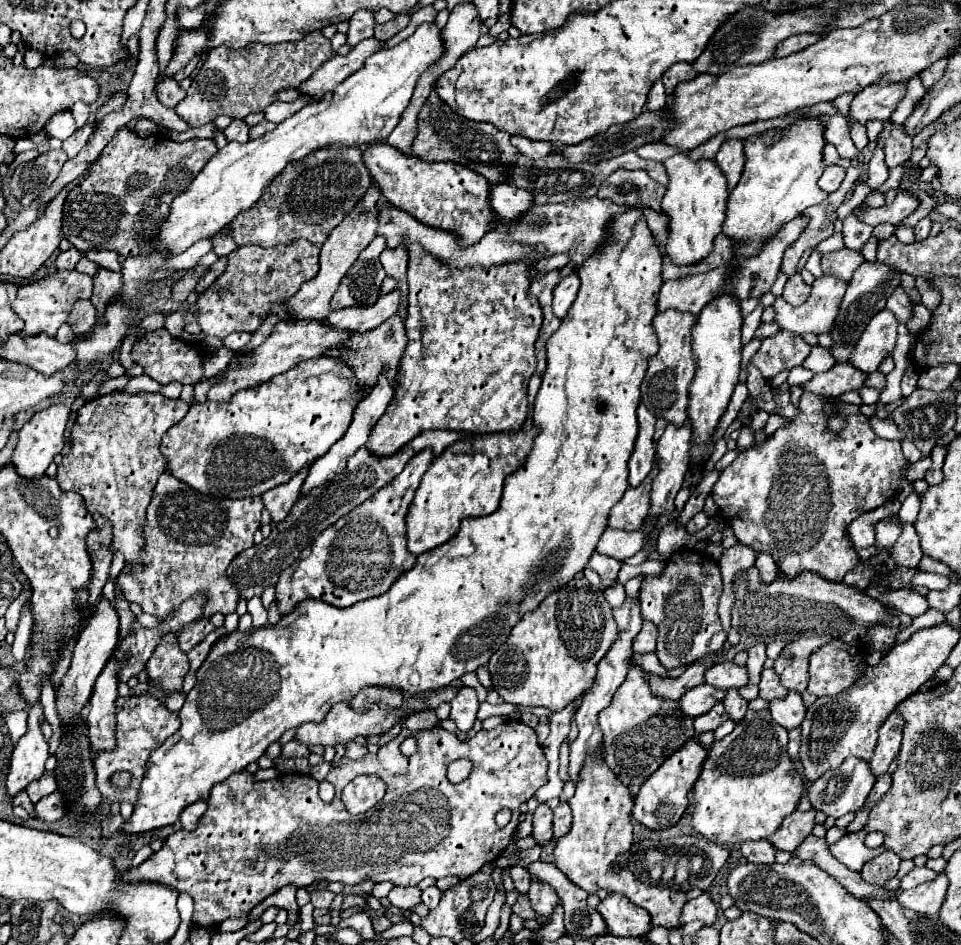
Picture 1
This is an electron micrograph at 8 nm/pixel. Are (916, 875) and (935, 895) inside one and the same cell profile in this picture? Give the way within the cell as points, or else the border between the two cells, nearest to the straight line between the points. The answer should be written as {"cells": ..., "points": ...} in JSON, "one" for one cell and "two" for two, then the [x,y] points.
{"cells":"two","points":[[899,891],[906,891],[917,887],[917,885],[928,883],[929,881],[932,881],[935,877],[937,877],[938,874]]}

